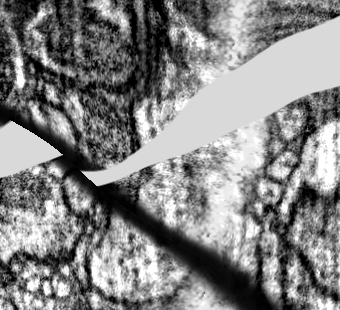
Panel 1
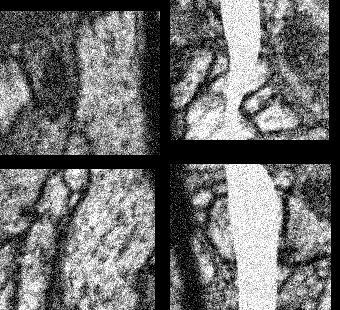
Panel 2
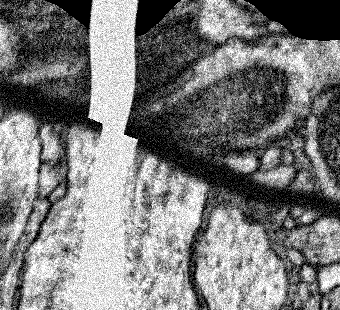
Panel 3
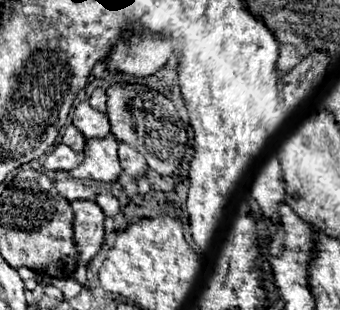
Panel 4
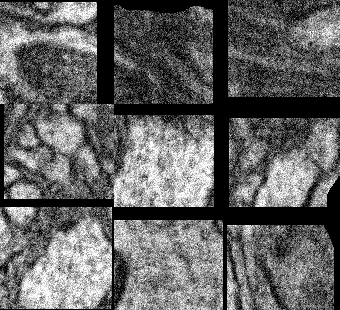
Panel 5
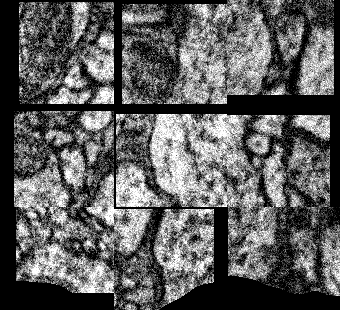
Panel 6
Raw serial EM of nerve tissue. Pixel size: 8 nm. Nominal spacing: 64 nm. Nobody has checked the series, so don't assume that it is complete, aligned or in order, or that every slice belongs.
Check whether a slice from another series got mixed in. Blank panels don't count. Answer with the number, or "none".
none

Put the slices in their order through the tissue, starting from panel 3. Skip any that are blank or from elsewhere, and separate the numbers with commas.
3, 5, 1, 6, 4, 2

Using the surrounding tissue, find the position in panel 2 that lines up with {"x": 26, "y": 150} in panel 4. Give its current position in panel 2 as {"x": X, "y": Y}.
{"x": 315, "y": 107}

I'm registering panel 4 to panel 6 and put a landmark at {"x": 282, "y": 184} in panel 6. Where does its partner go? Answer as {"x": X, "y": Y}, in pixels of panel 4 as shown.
{"x": 282, "y": 208}

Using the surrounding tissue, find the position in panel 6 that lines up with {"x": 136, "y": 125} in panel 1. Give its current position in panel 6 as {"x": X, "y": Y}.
{"x": 181, "y": 61}

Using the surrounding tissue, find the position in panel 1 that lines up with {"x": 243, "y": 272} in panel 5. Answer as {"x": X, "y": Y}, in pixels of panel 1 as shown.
{"x": 273, "y": 262}

